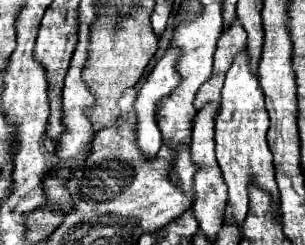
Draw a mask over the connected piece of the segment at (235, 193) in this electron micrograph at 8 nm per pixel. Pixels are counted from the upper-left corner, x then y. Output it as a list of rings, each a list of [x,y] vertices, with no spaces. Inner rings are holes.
[[[248,54],[236,56],[236,62],[230,66],[226,74],[226,82],[222,88],[222,102],[216,114],[216,158],[222,168],[226,186],[228,186],[228,206],[226,206],[226,220],[236,220],[240,226],[248,212],[248,186],[256,184],[278,198],[278,188],[274,180],[274,164],[272,152],[266,142],[270,120],[268,110],[264,106],[264,92],[260,90],[258,74],[248,70]]]

